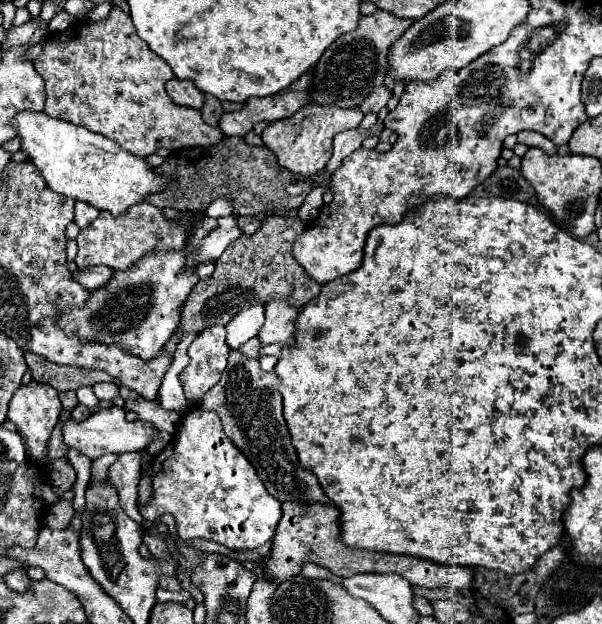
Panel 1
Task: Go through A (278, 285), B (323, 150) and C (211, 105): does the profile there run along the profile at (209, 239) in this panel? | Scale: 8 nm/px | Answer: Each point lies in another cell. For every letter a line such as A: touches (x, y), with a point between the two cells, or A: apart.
A: touches (228, 246)
B: apart
C: apart

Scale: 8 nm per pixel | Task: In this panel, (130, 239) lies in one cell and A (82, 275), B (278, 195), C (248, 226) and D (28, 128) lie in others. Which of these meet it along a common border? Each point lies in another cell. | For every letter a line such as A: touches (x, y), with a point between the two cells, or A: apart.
A: touches (97, 265)
B: touches (153, 205)
C: apart
D: touches (122, 212)

